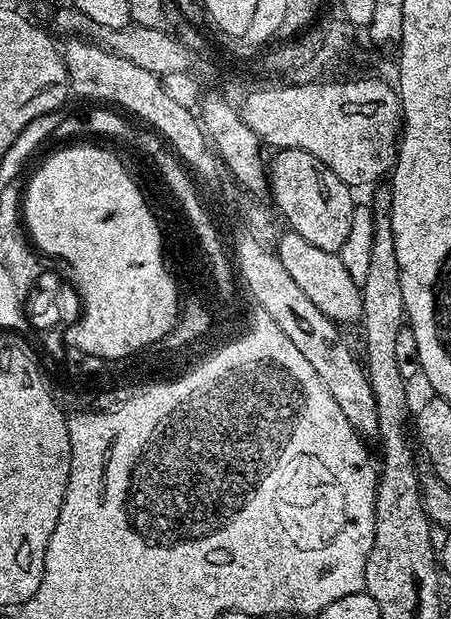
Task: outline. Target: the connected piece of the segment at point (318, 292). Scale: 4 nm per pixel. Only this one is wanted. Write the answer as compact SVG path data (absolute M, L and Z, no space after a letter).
M286 230L278 236L275 250L289 275L330 321L346 327L360 320L363 315L363 290L360 282L347 270L348 262L339 253L321 251L321 247L311 245L301 235Z

